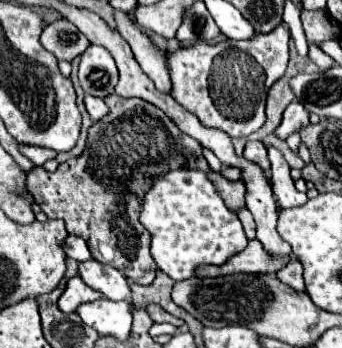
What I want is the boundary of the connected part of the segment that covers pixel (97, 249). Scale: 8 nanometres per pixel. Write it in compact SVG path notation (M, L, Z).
M119 94L105 98L105 104L111 108L111 114L91 126L85 152L79 158L59 164L55 172L37 166L27 176L27 190L47 218L61 218L69 234L79 234L87 242L95 260L121 270L125 278L135 284L149 286L155 280L157 266L149 254L149 234L145 234L145 228L137 222L137 202L141 200L141 190L145 190L149 174L169 170L169 166L197 166L209 170L209 178L213 178L217 190L225 194L225 202L235 210L245 206L245 184L215 174L203 158L201 144L181 134L153 104Z

